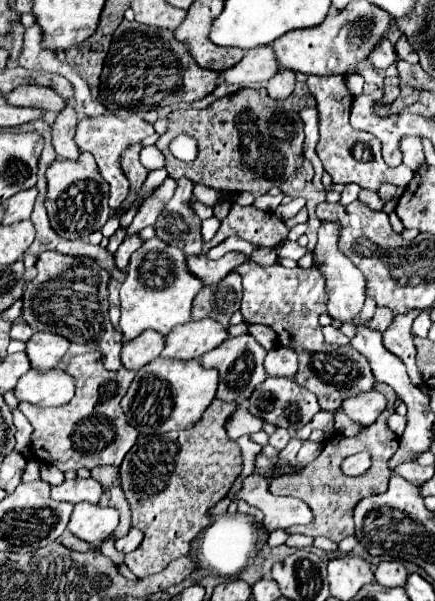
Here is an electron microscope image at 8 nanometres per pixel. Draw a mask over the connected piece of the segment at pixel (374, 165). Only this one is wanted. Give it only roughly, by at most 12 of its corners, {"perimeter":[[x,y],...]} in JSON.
{"perimeter":[[309,76],[317,100],[315,150],[335,184],[403,188],[413,172],[389,168],[381,142],[349,124],[345,76]]}

